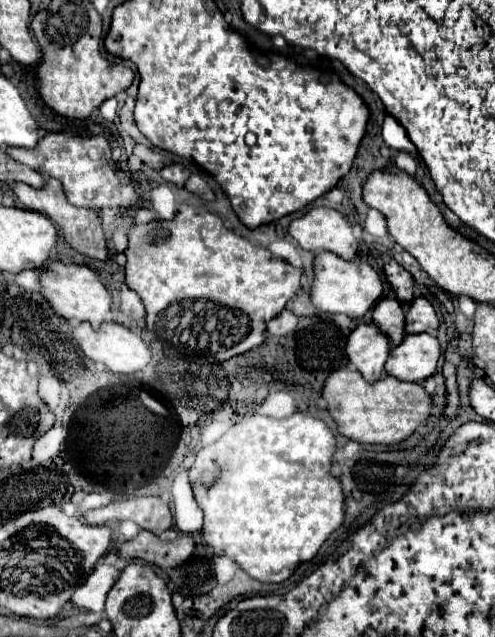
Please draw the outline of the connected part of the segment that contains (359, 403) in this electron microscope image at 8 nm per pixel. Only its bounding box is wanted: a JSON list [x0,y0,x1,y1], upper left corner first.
[322,367,434,445]

